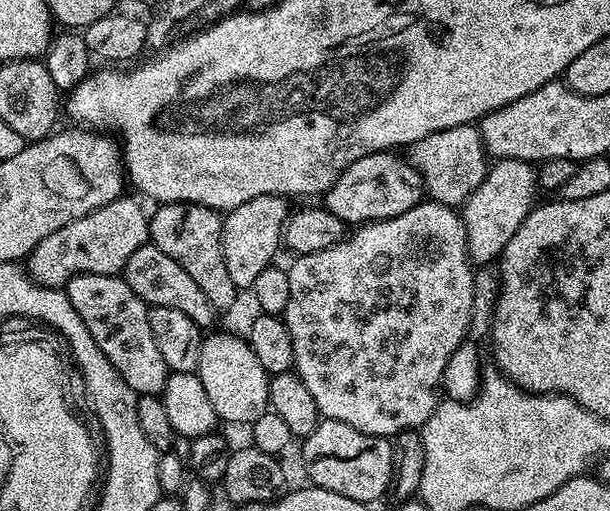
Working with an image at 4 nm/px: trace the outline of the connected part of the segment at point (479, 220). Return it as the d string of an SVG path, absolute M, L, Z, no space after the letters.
M496 160L488 169L488 177L470 194L470 198L462 205L462 219L466 230L466 242L468 243L468 259L476 266L488 266L499 261L504 252L506 242L518 234L518 226L522 226L525 218L532 213L537 203L538 172L529 161L526 160Z

